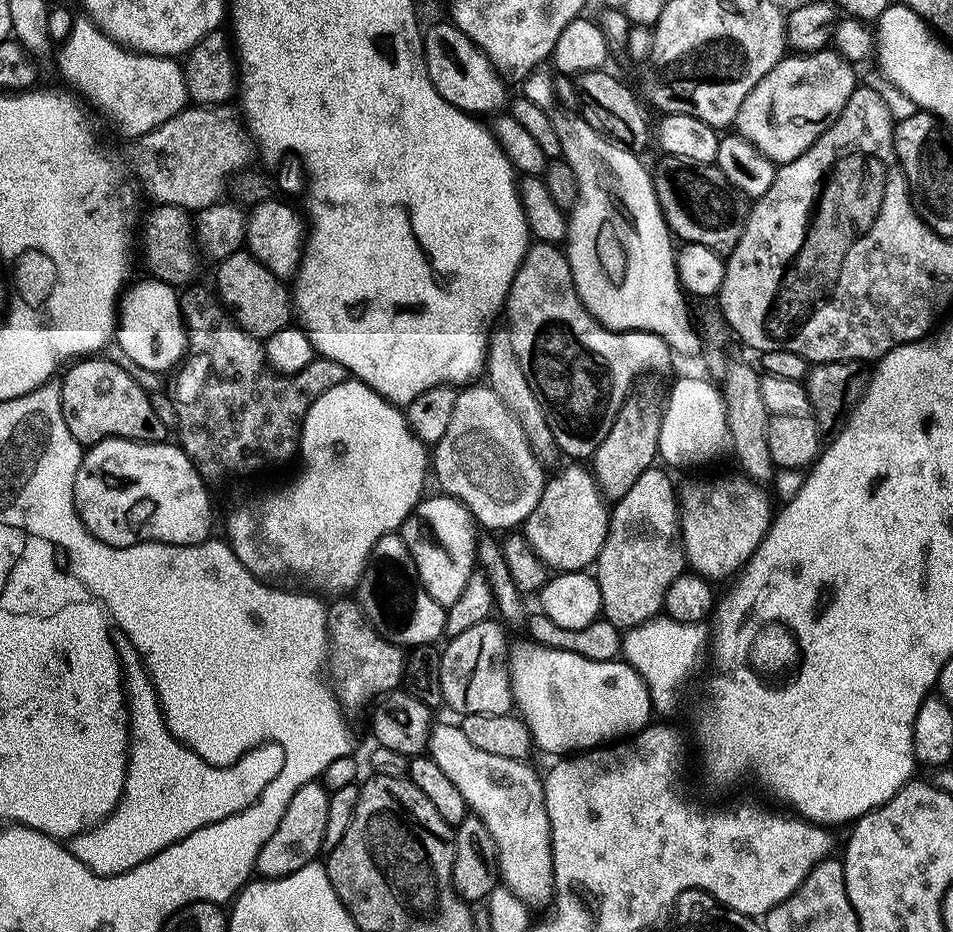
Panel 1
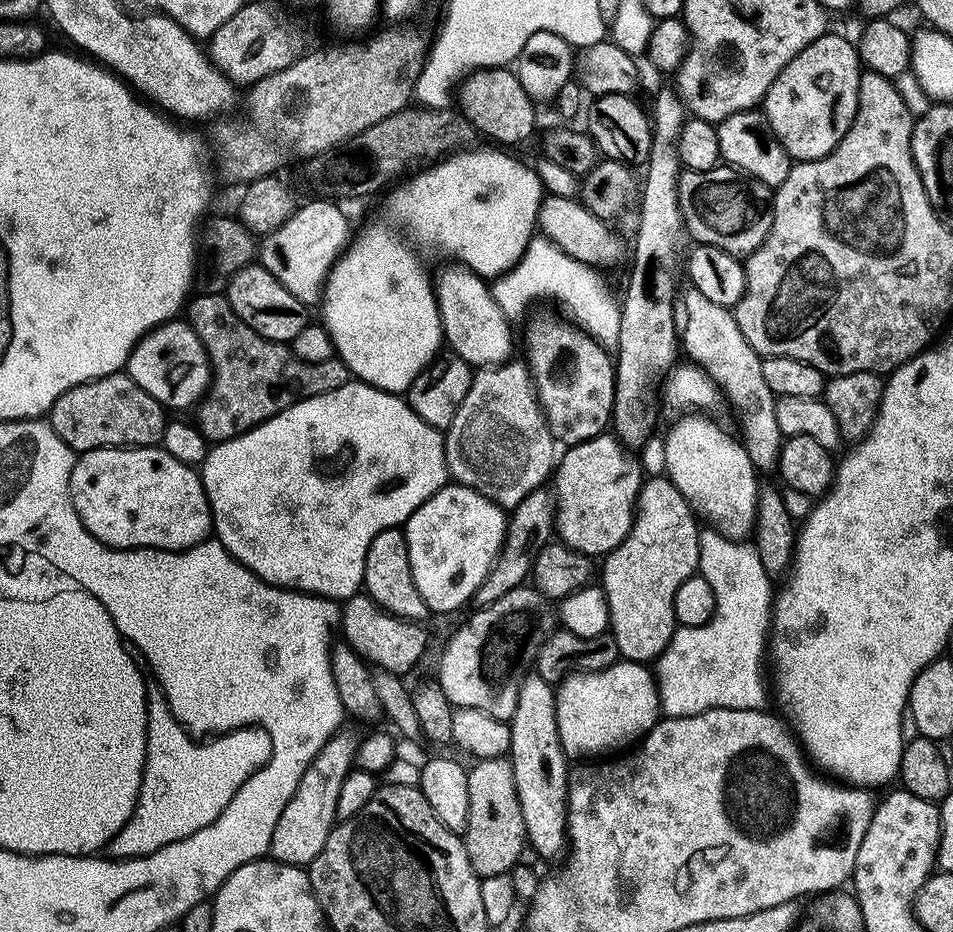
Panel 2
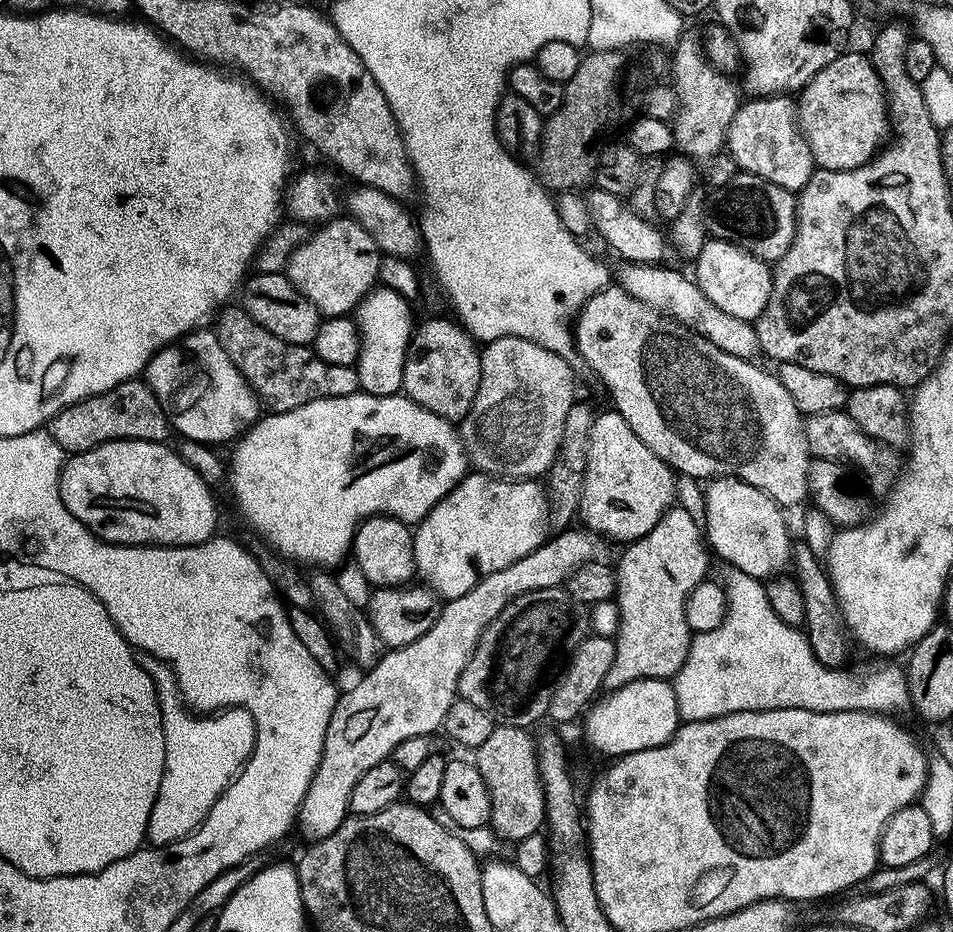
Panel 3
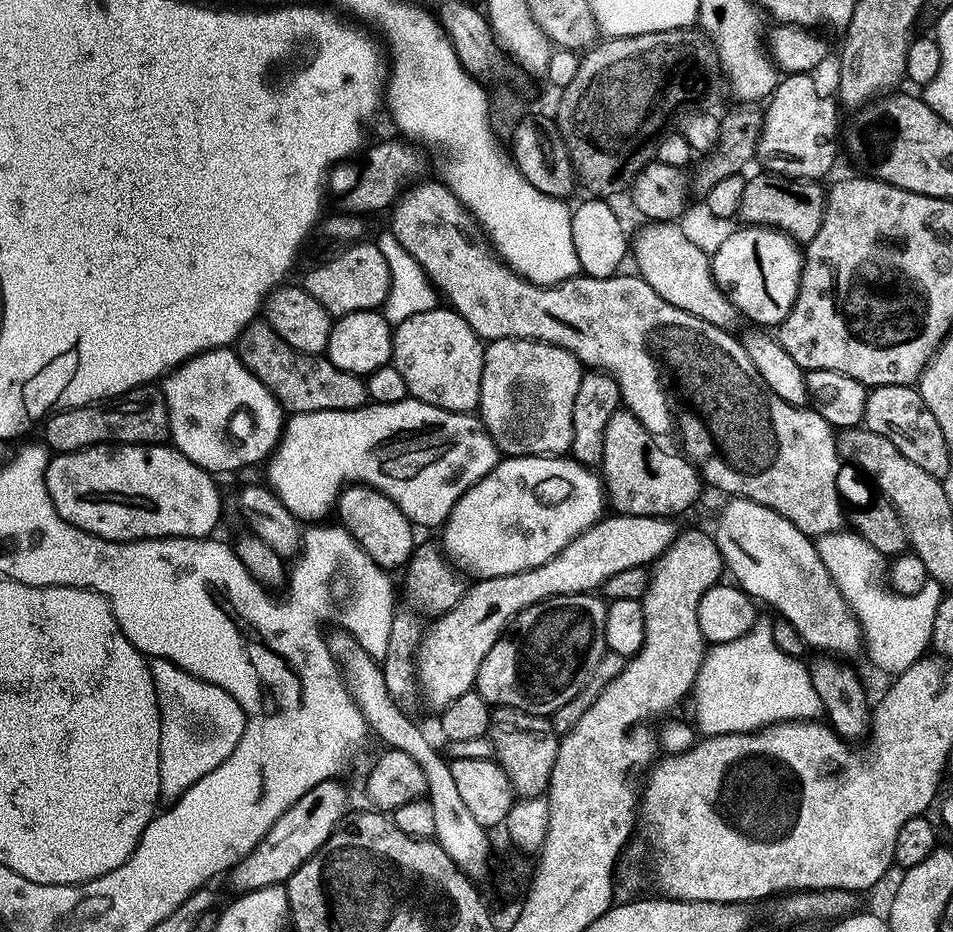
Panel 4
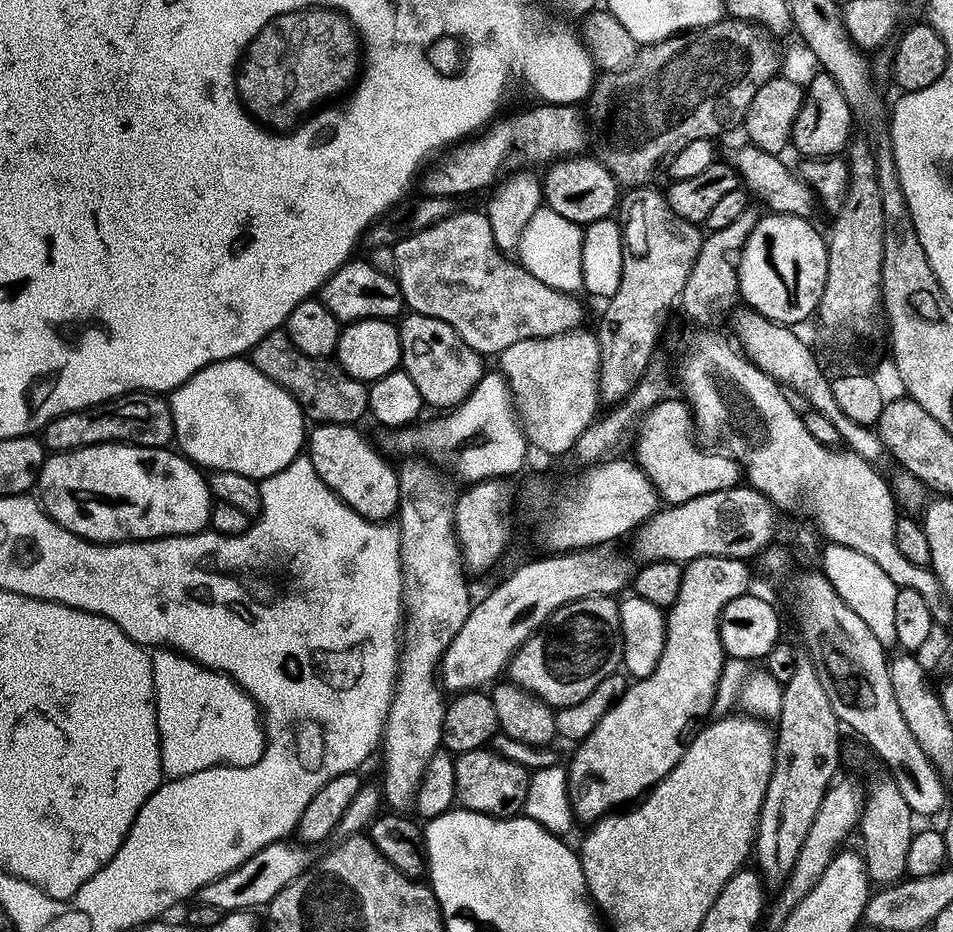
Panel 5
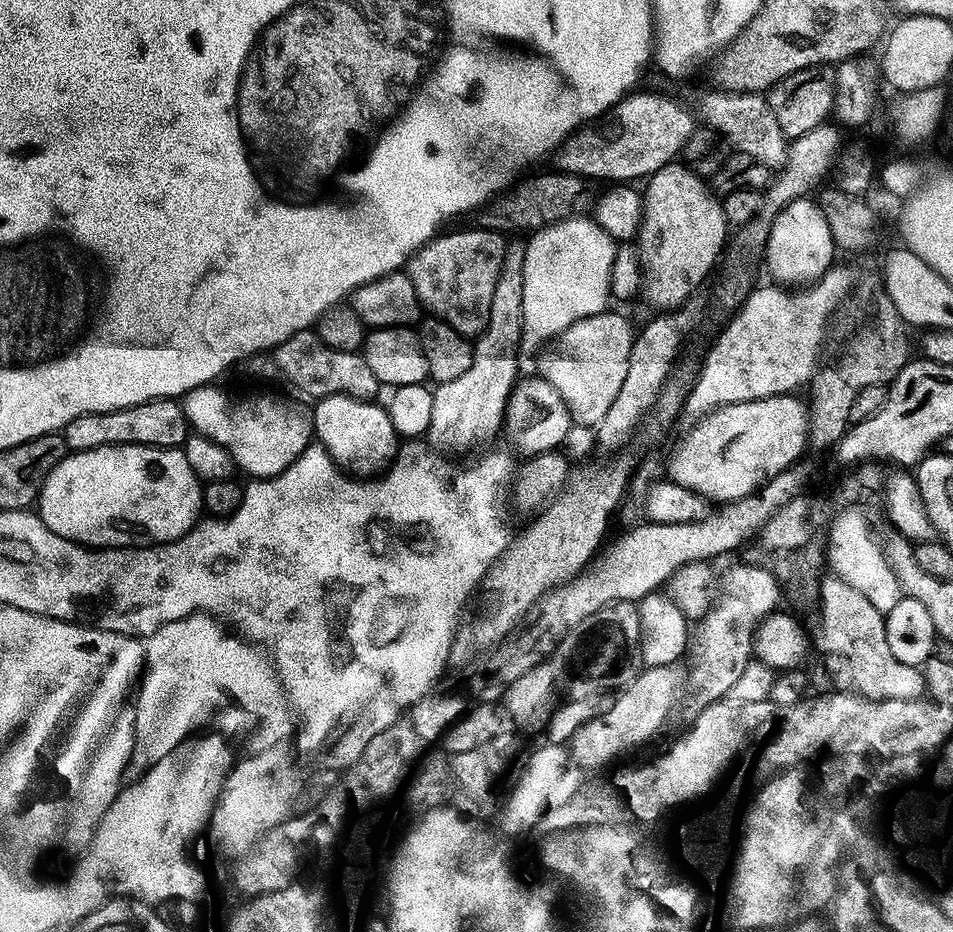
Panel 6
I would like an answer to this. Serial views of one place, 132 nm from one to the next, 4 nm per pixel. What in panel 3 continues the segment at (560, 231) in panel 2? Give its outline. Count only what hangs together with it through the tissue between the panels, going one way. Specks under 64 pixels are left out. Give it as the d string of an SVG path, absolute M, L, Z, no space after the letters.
M624 262L620 266L617 285L631 297L638 298L644 305L662 312L664 316L681 321L687 328L702 334L714 346L734 357L753 359L759 353L755 325L718 308L691 277L686 278L680 271L666 268L664 264Z

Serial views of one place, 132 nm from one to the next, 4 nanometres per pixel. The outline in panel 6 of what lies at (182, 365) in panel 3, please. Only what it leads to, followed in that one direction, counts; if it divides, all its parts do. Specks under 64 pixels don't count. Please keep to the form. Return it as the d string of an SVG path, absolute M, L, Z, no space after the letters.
M215 383L199 384L194 390L184 393L182 397L184 416L188 420L189 429L224 448L232 456L235 467L240 472L249 472L249 477L252 478L276 476L289 468L305 448L309 447L310 424L305 413L303 416L286 401L275 400L272 396L244 396L241 400L235 400L230 393L216 387Z

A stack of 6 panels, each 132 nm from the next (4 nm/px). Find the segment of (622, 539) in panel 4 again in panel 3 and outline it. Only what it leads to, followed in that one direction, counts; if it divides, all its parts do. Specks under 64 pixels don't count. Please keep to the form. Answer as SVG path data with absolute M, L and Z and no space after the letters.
M580 526L549 535L543 544L526 554L526 558L518 558L518 562L506 566L506 570L494 570L477 581L475 586L461 597L449 599L441 607L440 617L434 622L434 626L430 626L430 630L426 630L422 638L410 642L410 646L387 649L380 661L373 668L367 669L362 675L364 677L353 688L348 688L345 692L343 689L337 695L336 705L330 714L330 726L326 726L326 738L322 742L322 758L314 770L314 778L298 809L298 828L300 824L300 832L308 842L324 840L330 834L334 834L338 826L342 826L344 819L350 815L350 794L354 794L354 786L358 786L358 778L362 778L366 770L389 759L400 742L416 735L431 736L443 725L446 710L450 710L450 706L458 698L460 675L466 662L470 662L470 654L474 654L486 626L490 626L490 622L494 622L494 618L502 614L506 605L527 592L561 587L568 576L574 570L578 570L578 566L601 555L600 544L601 537Z

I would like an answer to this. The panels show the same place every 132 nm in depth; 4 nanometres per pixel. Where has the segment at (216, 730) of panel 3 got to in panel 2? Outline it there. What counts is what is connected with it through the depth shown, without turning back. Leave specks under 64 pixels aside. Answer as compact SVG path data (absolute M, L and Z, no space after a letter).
M156 686L148 689L146 742L148 749L144 752L144 777L140 783L136 809L132 811L131 818L122 826L122 830L118 830L118 834L106 845L107 855L114 860L132 860L136 856L148 856L159 848L178 843L203 827L210 826L234 798L236 791L263 769L272 753L272 739L265 728L236 728L231 732L213 735L203 742L193 738L184 725L172 717L164 693Z

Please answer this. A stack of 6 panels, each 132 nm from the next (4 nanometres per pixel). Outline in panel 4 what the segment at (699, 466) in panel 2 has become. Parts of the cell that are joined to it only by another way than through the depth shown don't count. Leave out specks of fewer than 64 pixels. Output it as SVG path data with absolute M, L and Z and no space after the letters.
M741 496L727 502L716 520L714 535L731 579L761 605L769 604L779 619L788 620L809 649L817 648L820 654L861 651L860 623L822 566L813 537L758 502Z

